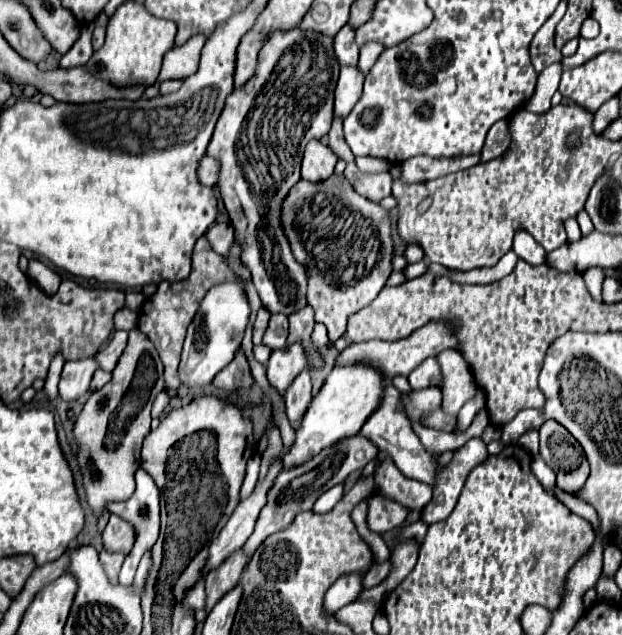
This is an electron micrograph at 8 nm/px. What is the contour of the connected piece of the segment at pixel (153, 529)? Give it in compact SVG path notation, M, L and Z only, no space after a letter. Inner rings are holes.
M141 468L137 470L135 480L137 480L135 494L127 502L117 502L117 504L111 504L109 506L109 512L111 514L127 520L133 526L133 530L135 530L135 546L127 554L127 558L123 562L123 568L121 568L121 574L119 574L119 584L121 586L131 586L133 584L133 578L135 578L135 572L137 572L137 566L139 566L141 556L149 548L153 548L153 544L157 542L157 536L159 536L159 488L155 486L153 478L145 470L141 470Z

